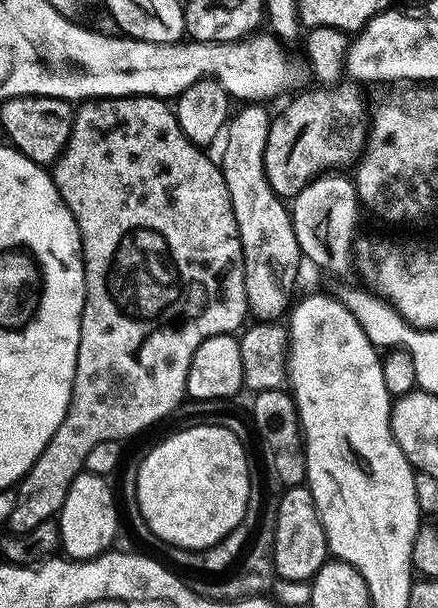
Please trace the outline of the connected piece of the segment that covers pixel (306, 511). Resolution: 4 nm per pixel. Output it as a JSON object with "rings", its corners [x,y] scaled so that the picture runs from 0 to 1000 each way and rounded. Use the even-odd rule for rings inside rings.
{"rings":[[[655,801],[642,809],[635,836],[623,842],[630,850],[626,872],[626,944],[658,956],[708,956],[717,944],[749,924],[744,878],[717,834],[705,801]]]}

